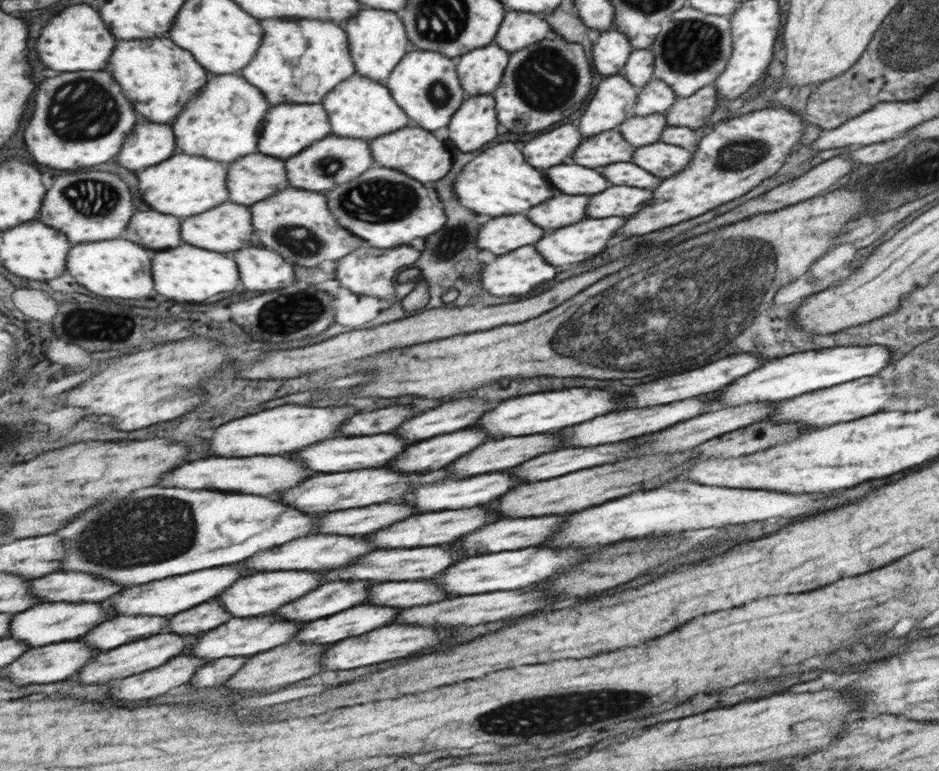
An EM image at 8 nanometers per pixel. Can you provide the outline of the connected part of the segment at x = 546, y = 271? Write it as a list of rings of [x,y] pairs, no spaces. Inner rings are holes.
[[[526,246],[486,264],[480,278],[482,286],[494,296],[524,296],[556,278],[556,274],[558,270],[534,246]]]

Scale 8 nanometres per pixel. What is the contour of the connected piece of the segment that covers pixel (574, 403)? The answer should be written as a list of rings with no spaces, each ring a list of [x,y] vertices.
[[[570,388],[560,392],[542,392],[542,394],[528,394],[520,398],[510,398],[500,402],[494,410],[486,412],[478,424],[472,424],[476,428],[484,428],[494,438],[506,438],[506,436],[528,436],[528,434],[540,434],[556,428],[566,428],[572,424],[580,424],[584,420],[592,420],[596,416],[608,414],[616,410],[618,394],[610,394],[606,390],[592,390],[592,388]]]

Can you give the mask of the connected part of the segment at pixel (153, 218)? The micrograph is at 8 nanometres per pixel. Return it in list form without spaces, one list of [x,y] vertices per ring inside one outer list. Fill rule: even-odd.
[[[156,210],[138,212],[124,238],[154,250],[178,248],[182,246],[182,220]]]

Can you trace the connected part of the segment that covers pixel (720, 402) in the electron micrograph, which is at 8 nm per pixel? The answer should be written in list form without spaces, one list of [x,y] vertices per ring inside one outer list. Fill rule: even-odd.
[[[880,344],[836,346],[776,357],[758,367],[756,371],[752,371],[720,391],[710,394],[714,402],[712,408],[716,410],[717,407],[740,406],[749,402],[764,402],[765,400],[777,402],[778,400],[794,399],[809,392],[875,375],[889,364],[892,364],[891,350]]]

